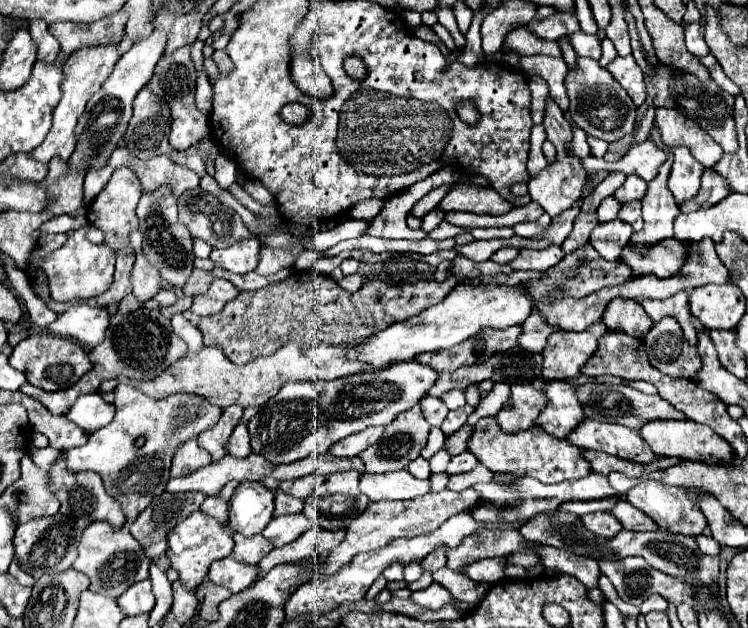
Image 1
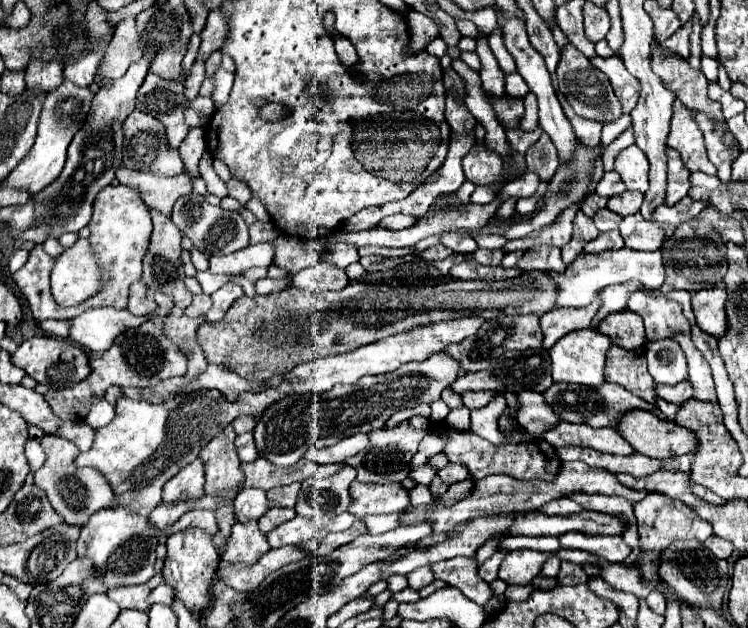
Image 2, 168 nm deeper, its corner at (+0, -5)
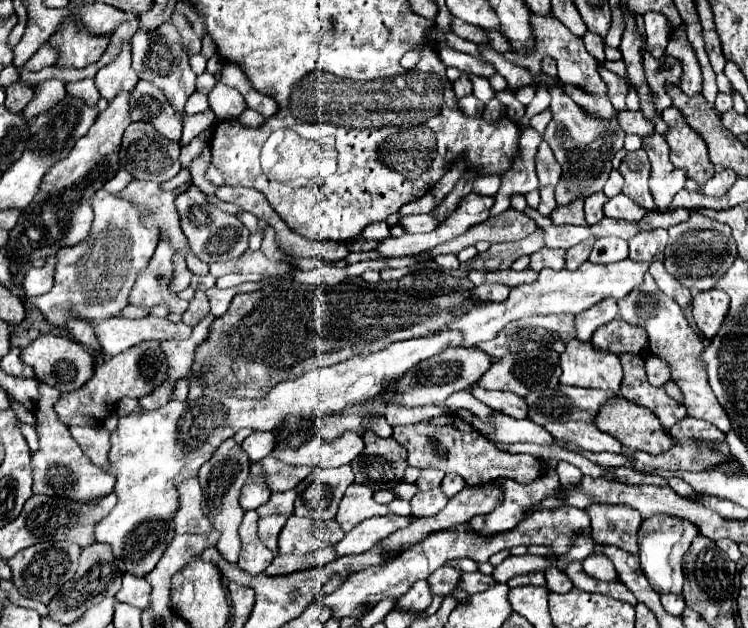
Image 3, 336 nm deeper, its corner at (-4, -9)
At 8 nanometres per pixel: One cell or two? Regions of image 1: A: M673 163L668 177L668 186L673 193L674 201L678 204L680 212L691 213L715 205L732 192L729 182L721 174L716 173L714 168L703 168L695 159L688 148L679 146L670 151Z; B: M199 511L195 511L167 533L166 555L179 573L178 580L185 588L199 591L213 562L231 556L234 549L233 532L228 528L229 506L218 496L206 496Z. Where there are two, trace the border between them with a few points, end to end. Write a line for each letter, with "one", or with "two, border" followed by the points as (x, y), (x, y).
A: two, border (704, 168), (701, 171), (697, 192), (691, 199), (678, 204)
B: two, border (200, 510), (214, 516), (227, 524)

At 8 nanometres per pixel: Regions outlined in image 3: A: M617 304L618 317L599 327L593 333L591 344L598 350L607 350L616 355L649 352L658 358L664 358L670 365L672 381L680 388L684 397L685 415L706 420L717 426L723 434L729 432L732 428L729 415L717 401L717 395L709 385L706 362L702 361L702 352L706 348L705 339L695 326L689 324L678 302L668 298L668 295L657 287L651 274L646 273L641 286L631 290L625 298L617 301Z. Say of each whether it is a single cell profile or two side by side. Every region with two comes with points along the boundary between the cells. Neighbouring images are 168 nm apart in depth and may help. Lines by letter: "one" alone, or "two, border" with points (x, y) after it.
A: two, border (618, 318), (622, 318), (630, 324), (638, 325), (645, 331), (648, 338), (649, 351)

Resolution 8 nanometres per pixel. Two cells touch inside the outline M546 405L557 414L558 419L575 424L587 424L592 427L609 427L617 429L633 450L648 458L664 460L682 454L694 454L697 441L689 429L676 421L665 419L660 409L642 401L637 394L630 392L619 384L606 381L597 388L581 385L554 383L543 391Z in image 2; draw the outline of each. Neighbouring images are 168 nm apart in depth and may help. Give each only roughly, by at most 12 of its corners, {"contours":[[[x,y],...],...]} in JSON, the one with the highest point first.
{"contours":[[[554,383],[543,391],[558,419],[616,429],[628,410],[660,409],[619,384]],[[628,410],[617,432],[633,450],[664,460],[694,454],[697,441],[676,421]]]}

